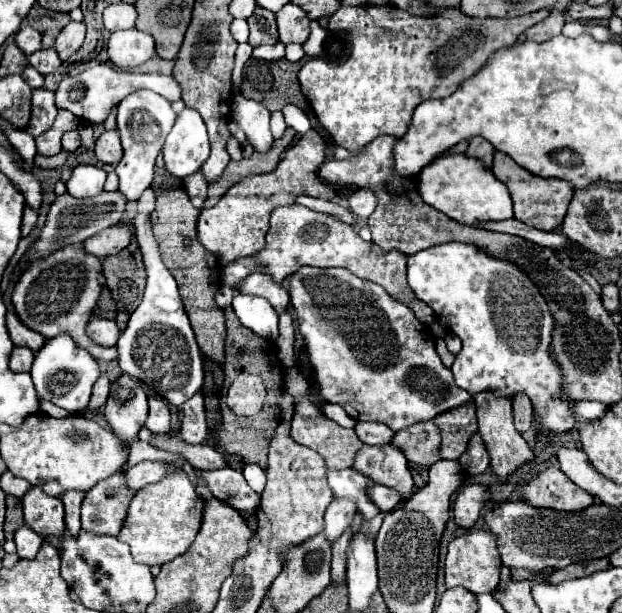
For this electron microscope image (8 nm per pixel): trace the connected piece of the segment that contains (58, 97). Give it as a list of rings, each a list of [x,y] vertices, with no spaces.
[[[97,64],[77,76],[67,76],[61,80],[57,92],[55,92],[55,104],[57,108],[65,108],[73,114],[77,114],[79,120],[89,122],[89,124],[101,124],[105,122],[107,114],[111,112],[113,106],[121,102],[121,98],[133,94],[135,90],[141,88],[151,88],[157,94],[165,96],[169,102],[181,98],[181,88],[177,86],[173,76],[163,76],[163,74],[133,74],[125,70],[117,70],[109,64]]]

